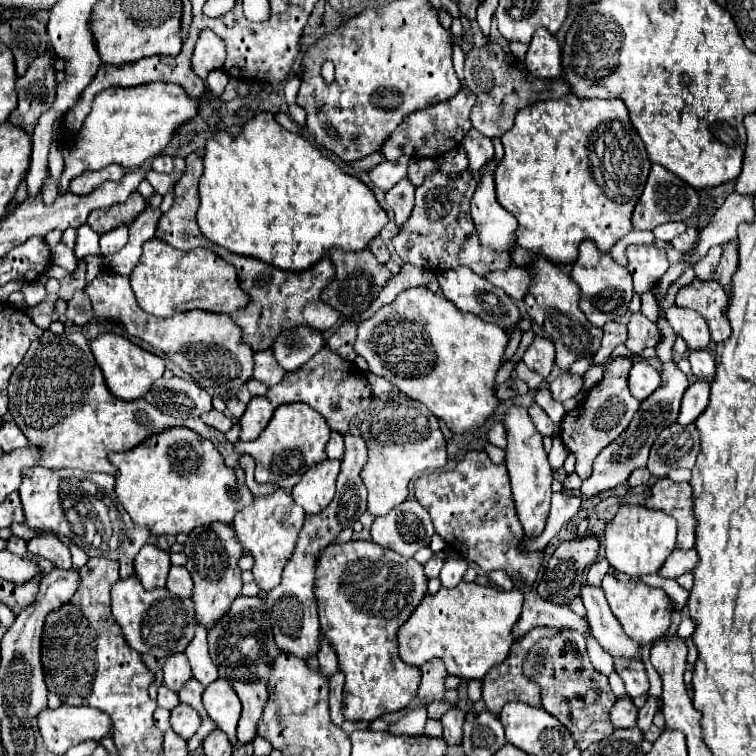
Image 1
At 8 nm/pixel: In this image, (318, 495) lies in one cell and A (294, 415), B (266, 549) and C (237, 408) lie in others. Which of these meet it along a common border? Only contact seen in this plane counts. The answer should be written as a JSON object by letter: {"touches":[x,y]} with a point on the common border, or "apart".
{"A":{"touches":[304,471]},"B":{"touches":[297,503]},"C":"apart"}

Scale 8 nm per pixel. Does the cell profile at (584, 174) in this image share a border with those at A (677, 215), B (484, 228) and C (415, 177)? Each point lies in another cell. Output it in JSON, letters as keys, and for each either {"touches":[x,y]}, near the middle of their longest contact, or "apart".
{"A":{"touches":[640,196]},"B":{"touches":[502,205]},"C":"apart"}

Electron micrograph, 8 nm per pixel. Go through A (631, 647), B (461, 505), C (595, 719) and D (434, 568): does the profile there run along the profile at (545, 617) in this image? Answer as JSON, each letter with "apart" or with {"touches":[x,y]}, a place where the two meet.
{"A":{"touches":[588,625]},"B":{"touches":[522,578]},"C":{"touches":[574,629]},"D":"apart"}

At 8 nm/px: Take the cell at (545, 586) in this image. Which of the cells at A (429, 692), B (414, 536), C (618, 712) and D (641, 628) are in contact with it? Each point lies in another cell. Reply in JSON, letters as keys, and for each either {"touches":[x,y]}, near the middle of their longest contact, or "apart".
{"A":"apart","B":"apart","C":"apart","D":"apart"}

